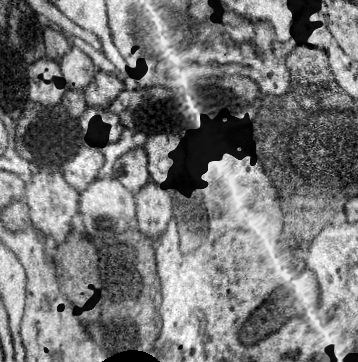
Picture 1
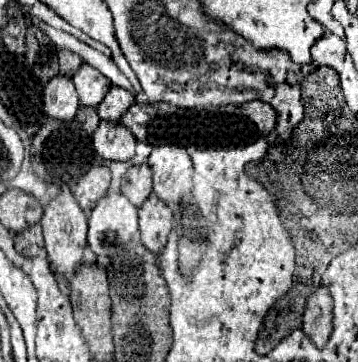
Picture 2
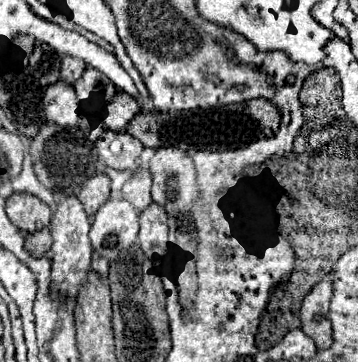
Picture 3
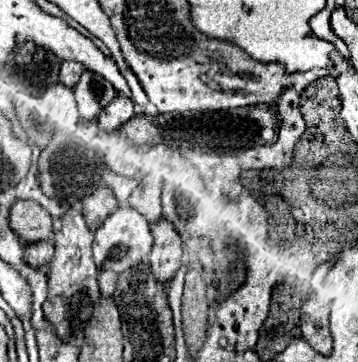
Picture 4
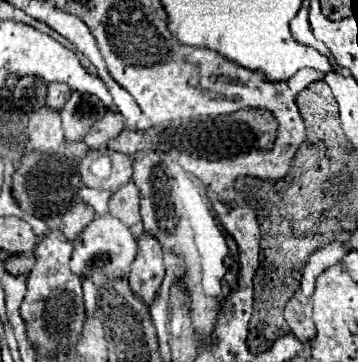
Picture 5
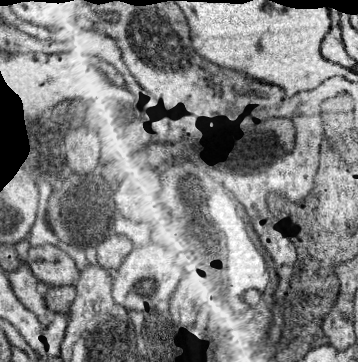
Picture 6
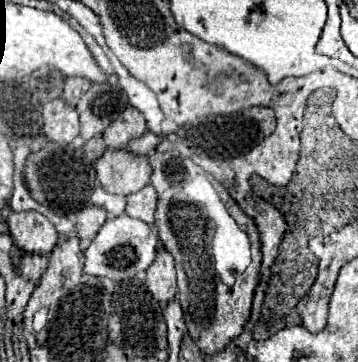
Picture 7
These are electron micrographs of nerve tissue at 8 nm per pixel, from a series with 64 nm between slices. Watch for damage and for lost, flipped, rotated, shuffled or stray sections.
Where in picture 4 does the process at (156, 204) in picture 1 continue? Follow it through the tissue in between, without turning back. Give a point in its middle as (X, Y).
(166, 257)

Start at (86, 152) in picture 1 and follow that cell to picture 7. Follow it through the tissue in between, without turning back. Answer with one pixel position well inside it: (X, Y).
(89, 223)

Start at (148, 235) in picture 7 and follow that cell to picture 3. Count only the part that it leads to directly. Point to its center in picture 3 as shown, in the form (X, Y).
(116, 226)

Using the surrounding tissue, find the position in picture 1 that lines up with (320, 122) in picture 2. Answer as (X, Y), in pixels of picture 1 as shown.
(309, 99)

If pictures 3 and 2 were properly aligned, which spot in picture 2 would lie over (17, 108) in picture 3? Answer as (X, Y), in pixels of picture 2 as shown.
(19, 109)

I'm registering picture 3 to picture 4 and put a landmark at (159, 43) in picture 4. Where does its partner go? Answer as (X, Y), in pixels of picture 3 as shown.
(161, 37)

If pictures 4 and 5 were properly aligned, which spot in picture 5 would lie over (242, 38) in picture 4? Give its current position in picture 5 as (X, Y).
(227, 41)

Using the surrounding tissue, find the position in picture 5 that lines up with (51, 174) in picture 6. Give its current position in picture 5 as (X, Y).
(13, 154)

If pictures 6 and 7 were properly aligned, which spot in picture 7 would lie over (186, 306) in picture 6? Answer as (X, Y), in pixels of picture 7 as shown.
(161, 272)

